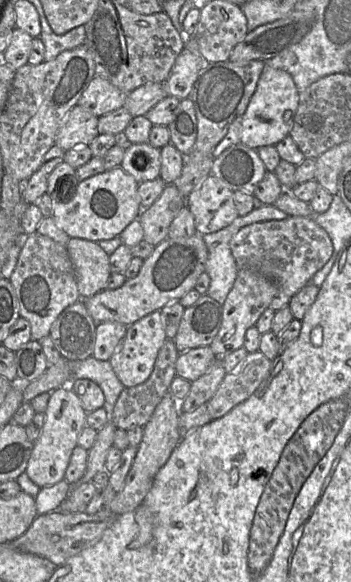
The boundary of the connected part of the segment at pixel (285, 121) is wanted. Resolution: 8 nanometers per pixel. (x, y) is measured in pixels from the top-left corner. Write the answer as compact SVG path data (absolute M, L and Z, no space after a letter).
M266 64L249 105L241 117L241 143L258 149L273 145L290 135L299 103L299 91L292 76L276 64Z

